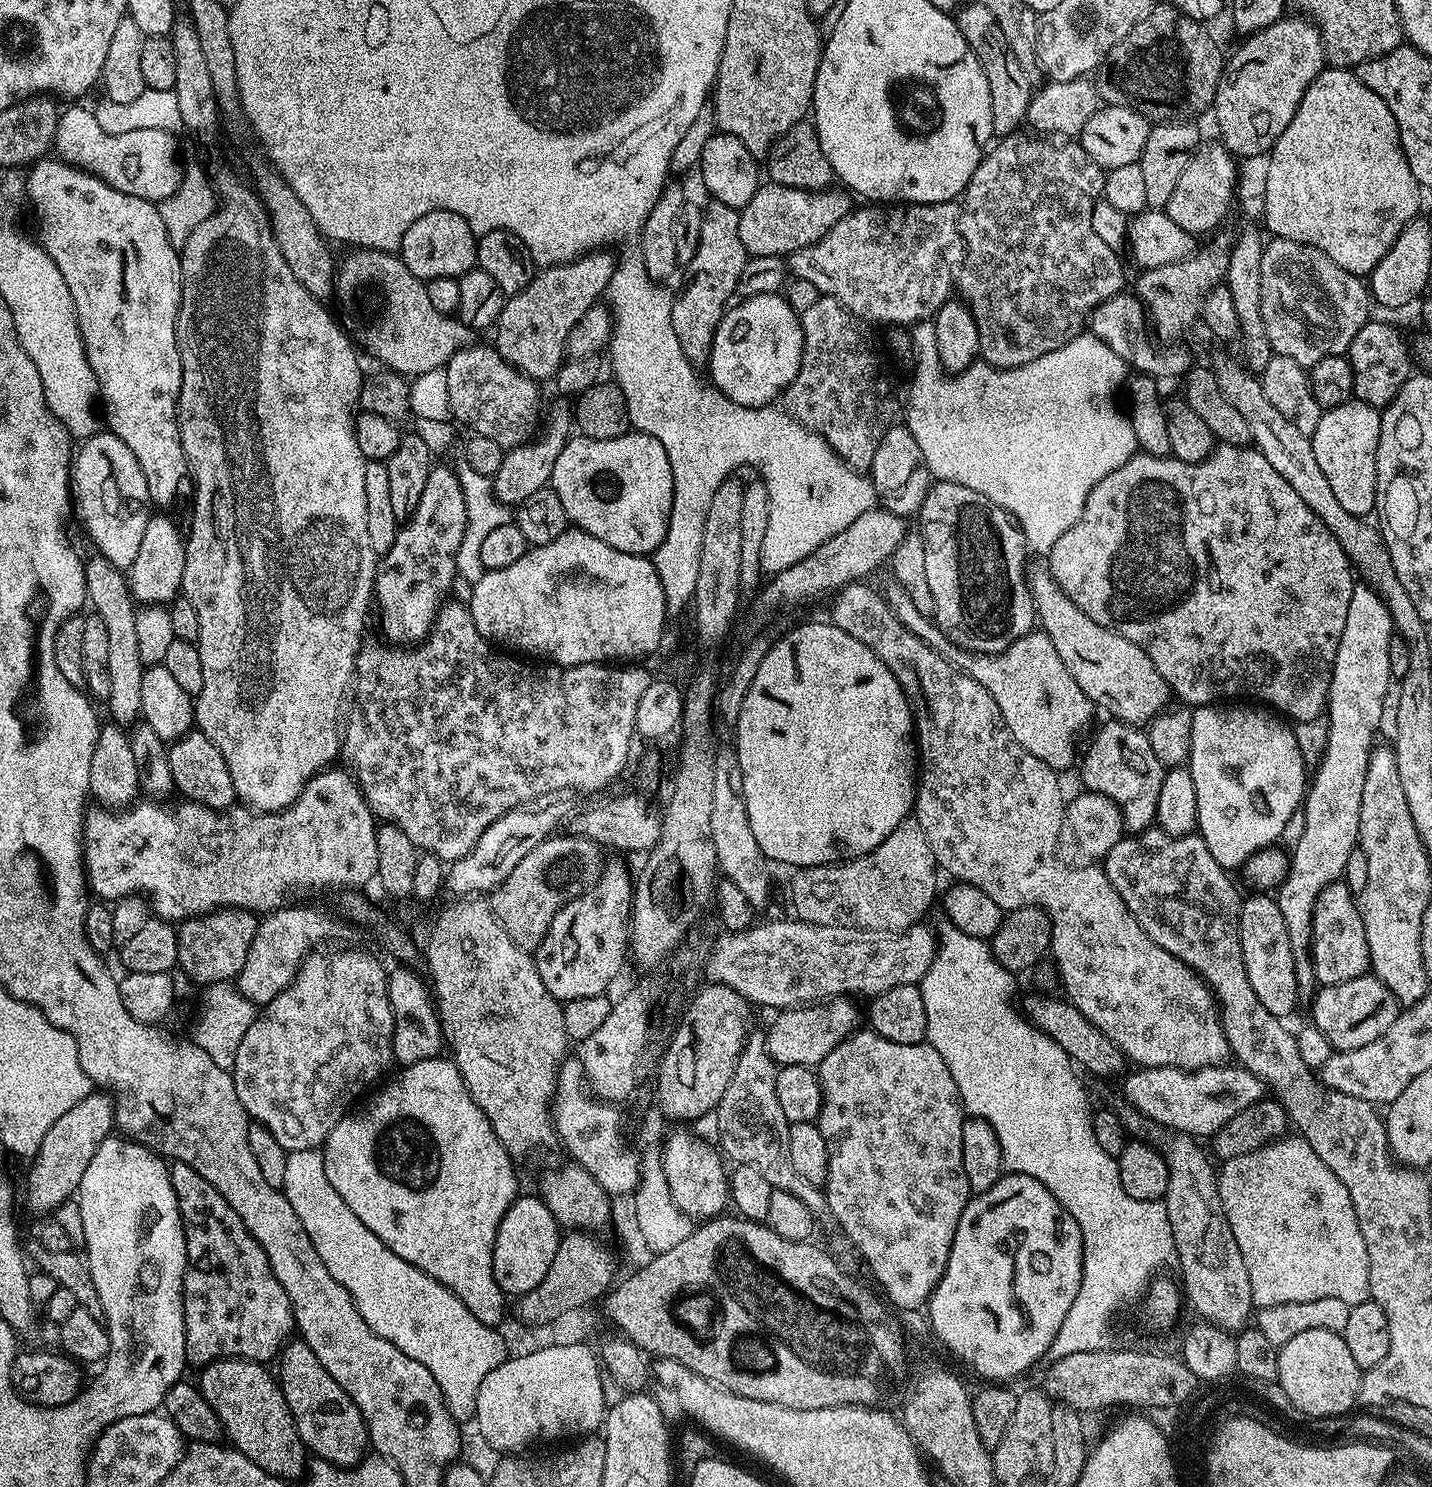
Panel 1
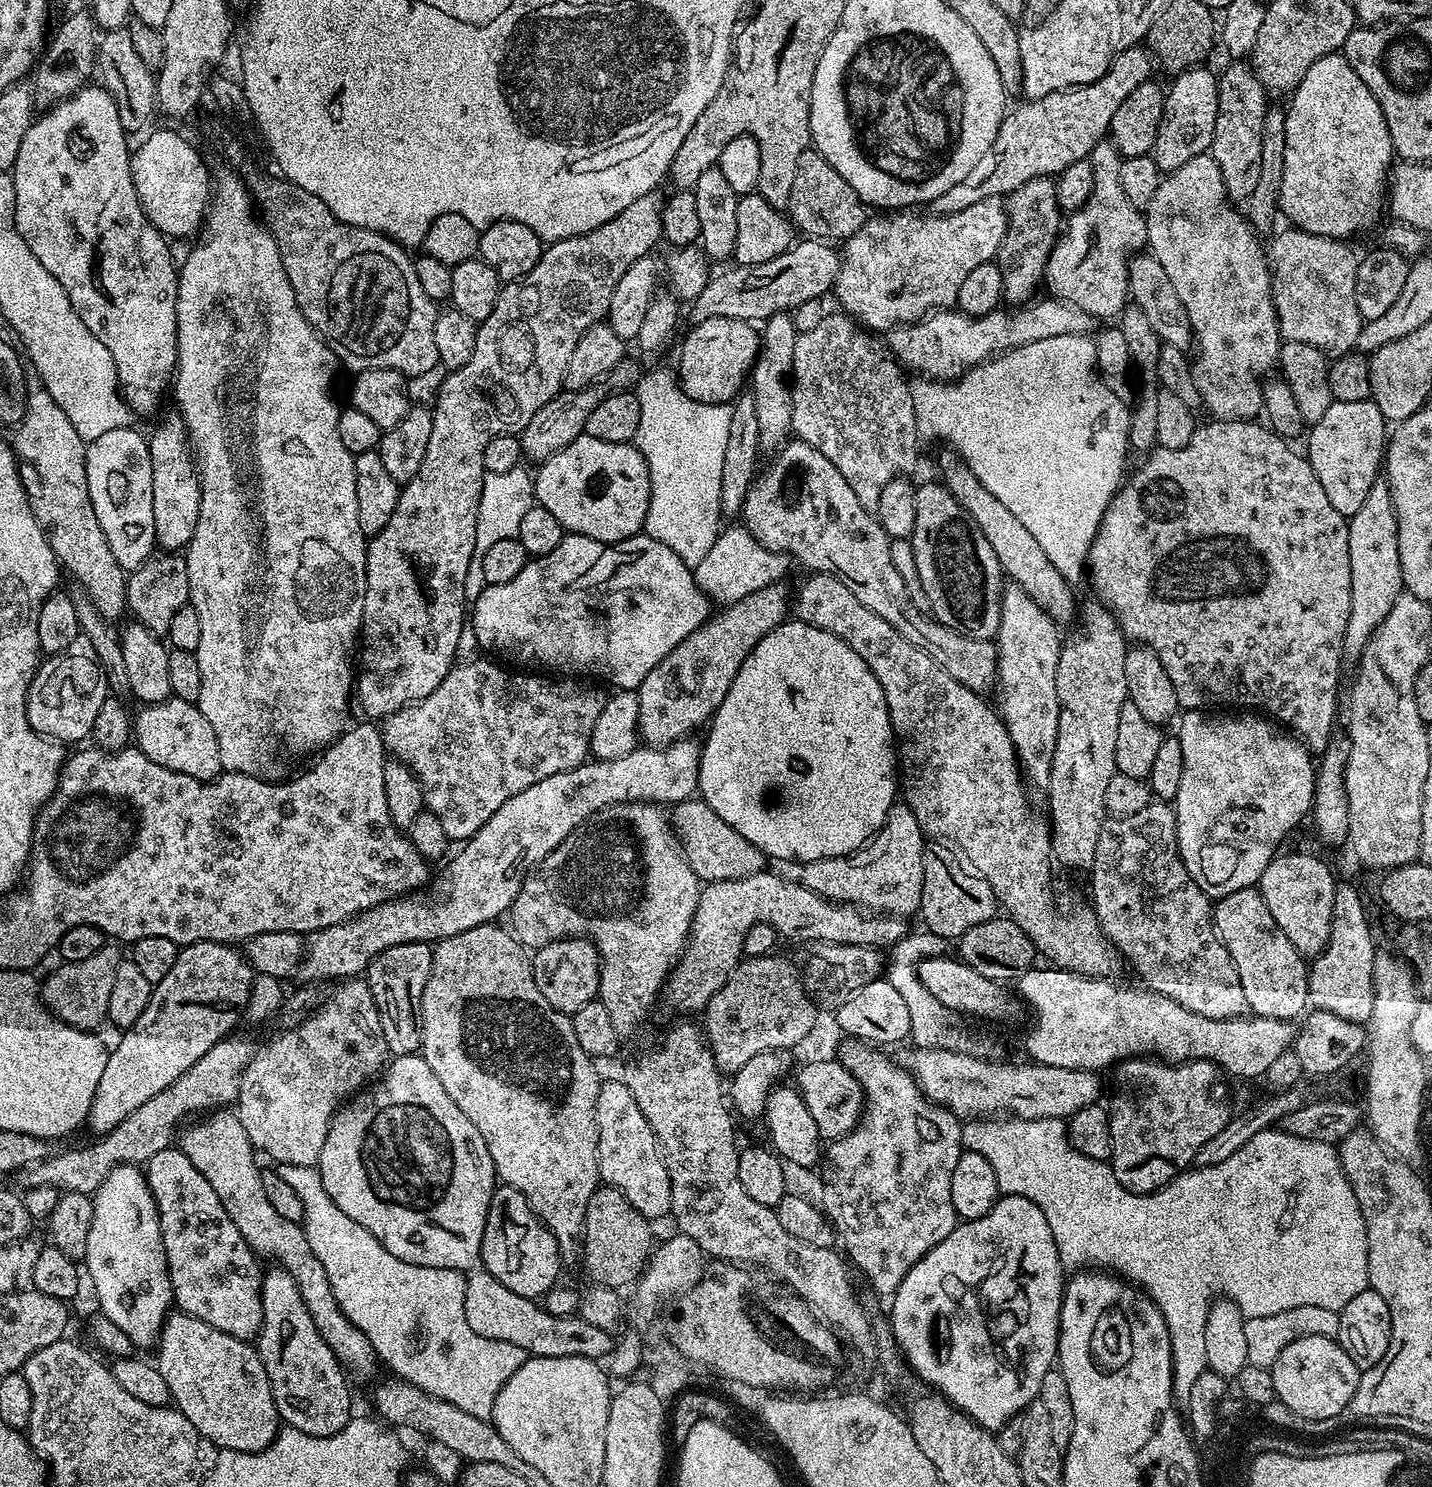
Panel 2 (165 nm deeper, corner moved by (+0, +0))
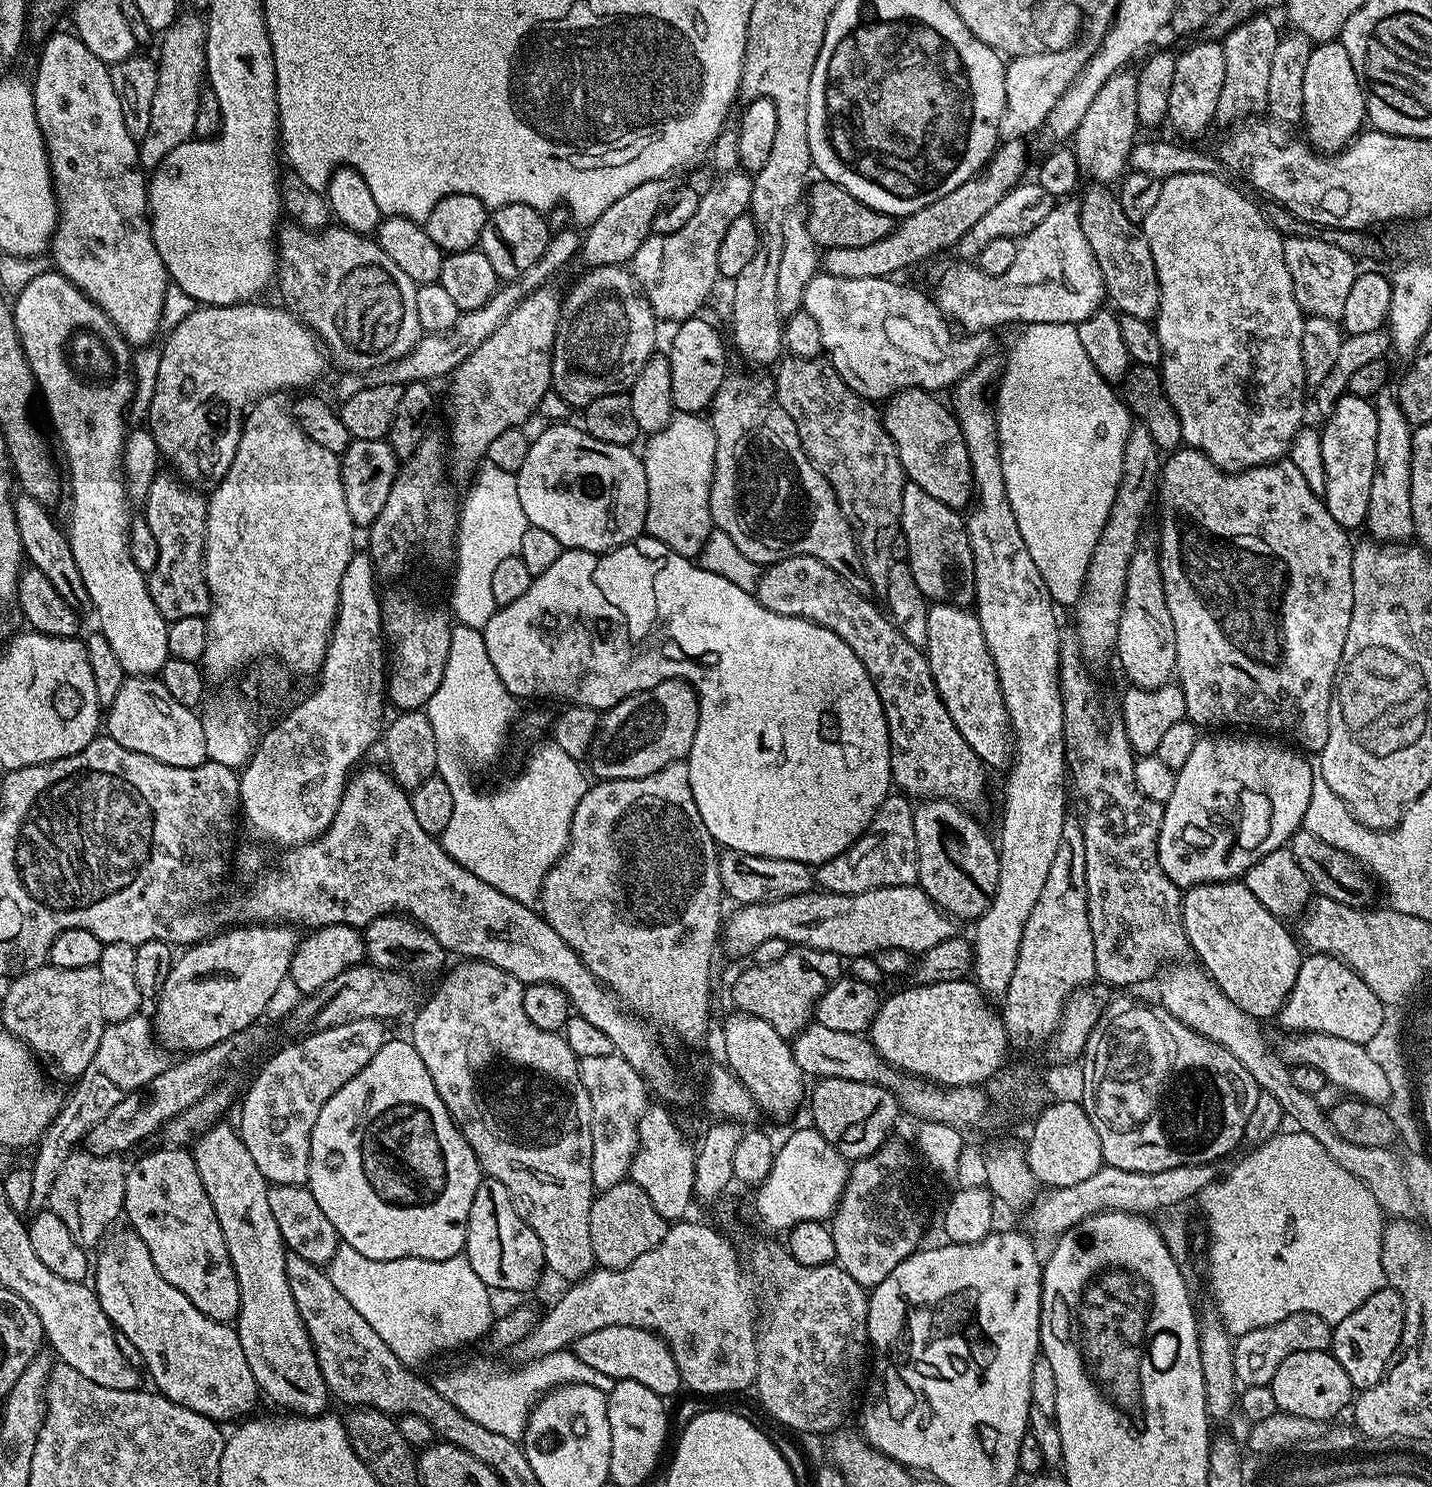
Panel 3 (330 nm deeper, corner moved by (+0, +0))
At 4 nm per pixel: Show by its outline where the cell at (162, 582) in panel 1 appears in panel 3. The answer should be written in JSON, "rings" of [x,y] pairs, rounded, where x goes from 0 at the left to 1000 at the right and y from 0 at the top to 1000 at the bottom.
{"rings":[[[182,204],[138,206],[135,210],[130,211],[130,214],[127,214],[127,217],[124,217],[124,219],[119,221],[117,224],[117,227],[115,229],[115,235],[112,235],[112,243],[109,245],[109,256],[108,253],[105,258],[105,273],[102,278],[102,282],[103,282],[102,287],[103,291],[108,295],[108,297],[110,300],[112,307],[116,310],[117,314],[125,320],[129,325],[138,330],[142,330],[146,327],[153,325],[158,319],[158,316],[161,316],[161,311],[163,311],[163,305],[166,304],[166,297],[170,289],[171,279],[179,270],[182,269],[184,266],[198,264],[199,263],[198,261],[212,261],[219,258],[228,249],[229,245],[230,245],[230,240],[226,230],[223,229],[223,227],[206,210],[198,206],[189,207],[187,204]]]}

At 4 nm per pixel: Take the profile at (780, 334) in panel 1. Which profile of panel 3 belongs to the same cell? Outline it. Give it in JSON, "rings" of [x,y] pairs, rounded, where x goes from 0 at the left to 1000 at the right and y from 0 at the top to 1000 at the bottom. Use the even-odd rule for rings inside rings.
{"rings":[[[484,214],[476,215],[471,219],[469,232],[465,235],[468,243],[468,262],[469,274],[472,277],[491,278],[500,267],[508,247],[508,237],[503,223],[494,215]],[[508,247],[508,248],[508,248]],[[492,274],[492,275],[491,275]]]}

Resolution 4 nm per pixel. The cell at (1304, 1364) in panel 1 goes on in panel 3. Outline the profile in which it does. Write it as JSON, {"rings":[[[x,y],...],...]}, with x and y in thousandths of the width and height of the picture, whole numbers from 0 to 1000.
{"rings":[[[909,908],[906,911],[901,911],[901,913],[897,913],[895,919],[890,921],[887,933],[893,949],[920,955],[935,953],[936,949],[941,944],[942,946],[946,939],[946,934],[940,921],[937,921],[937,919],[930,913],[929,909]]]}

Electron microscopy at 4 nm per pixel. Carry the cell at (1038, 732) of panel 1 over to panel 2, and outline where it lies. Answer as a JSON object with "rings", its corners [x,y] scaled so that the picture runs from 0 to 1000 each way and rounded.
{"rings":[[[558,295],[551,295],[537,309],[539,310],[536,315],[531,314],[528,322],[525,323],[518,342],[519,354],[529,363],[531,367],[535,370],[549,372],[557,380],[559,379],[567,382],[564,383],[568,385],[585,389],[591,397],[594,397],[594,399],[596,399],[596,402],[605,408],[605,410],[610,410],[610,413],[622,418],[622,421],[624,421],[624,424],[627,424],[633,432],[649,440],[649,443],[652,443],[652,445],[655,445],[655,448],[658,448],[663,456],[672,459],[672,461],[679,465],[690,467],[692,463],[693,465],[697,460],[695,432],[693,430],[679,430],[677,428],[672,428],[671,425],[663,424],[638,408],[635,397],[633,397],[633,391],[630,391],[630,386],[627,386],[624,378],[622,378],[623,363],[615,353],[614,349],[599,338],[596,330],[594,330],[594,324],[585,319],[585,313],[582,313],[577,305],[568,303],[568,300]]]}

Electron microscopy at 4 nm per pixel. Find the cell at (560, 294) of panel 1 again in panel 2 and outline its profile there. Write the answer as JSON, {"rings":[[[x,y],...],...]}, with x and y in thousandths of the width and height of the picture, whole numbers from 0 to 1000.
{"rings":[[[460,128],[448,130],[434,144],[426,147],[420,152],[412,155],[406,159],[399,159],[395,161],[386,161],[378,169],[376,176],[370,184],[367,184],[362,190],[355,190],[350,193],[348,198],[348,203],[345,203],[345,208],[342,208],[342,214],[334,216],[332,221],[332,229],[331,230],[331,238],[328,238],[328,243],[322,247],[316,247],[312,251],[313,254],[307,258],[304,264],[304,272],[302,274],[302,283],[303,289],[300,289],[300,298],[297,300],[297,308],[295,308],[295,314],[292,319],[286,321],[285,325],[279,329],[278,340],[275,340],[275,346],[272,346],[272,351],[270,351],[268,356],[263,360],[257,363],[257,375],[256,375],[256,405],[254,406],[254,419],[253,420],[253,432],[250,436],[250,457],[247,460],[247,468],[251,470],[251,476],[255,479],[255,482],[267,483],[281,477],[284,473],[291,473],[297,467],[303,467],[306,461],[311,456],[311,453],[317,448],[319,443],[320,429],[323,429],[323,424],[325,421],[325,383],[328,383],[328,375],[331,373],[331,364],[334,356],[334,338],[337,335],[337,327],[338,326],[338,311],[337,305],[339,303],[339,297],[346,293],[360,293],[366,290],[366,288],[394,261],[394,252],[395,252],[395,243],[398,243],[398,238],[401,238],[401,233],[404,233],[404,227],[409,225],[416,218],[420,217],[424,213],[426,206],[426,198],[429,198],[429,192],[432,192],[434,184],[446,176],[446,174],[453,171],[455,166],[462,161],[462,141],[464,141],[464,132]]]}

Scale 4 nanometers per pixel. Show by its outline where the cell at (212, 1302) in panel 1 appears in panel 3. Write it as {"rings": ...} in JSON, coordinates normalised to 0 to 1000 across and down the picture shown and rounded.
{"rings":[[[117,771],[103,775],[98,780],[91,781],[87,792],[86,817],[92,828],[96,829],[110,851],[110,857],[127,868],[141,884],[156,890],[162,890],[168,884],[166,857],[161,849],[152,816],[147,811],[144,798],[138,792],[138,784],[133,774],[128,771]]]}

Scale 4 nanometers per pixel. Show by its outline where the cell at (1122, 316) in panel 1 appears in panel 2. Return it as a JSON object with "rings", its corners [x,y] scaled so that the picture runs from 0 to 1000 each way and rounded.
{"rings":[[[728,201],[705,206],[705,210],[696,208],[685,213],[676,213],[670,208],[654,208],[638,218],[622,221],[619,231],[632,248],[638,247],[640,252],[652,256],[667,256],[677,247],[707,234],[728,230],[728,227],[736,227],[739,225],[756,226],[763,223],[764,213],[753,208],[753,206],[745,204],[744,202]]]}

